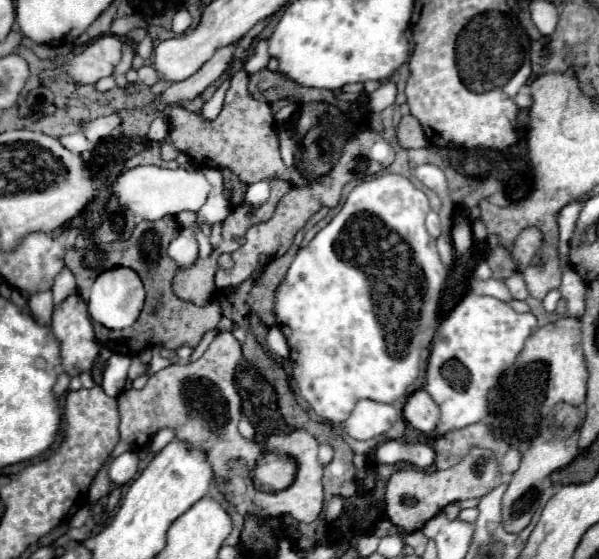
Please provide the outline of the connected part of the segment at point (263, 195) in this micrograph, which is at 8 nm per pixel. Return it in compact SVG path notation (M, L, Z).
M260 180L256 184L250 184L248 190L246 190L246 204L250 206L260 206L268 200L268 194L270 194L270 180Z

